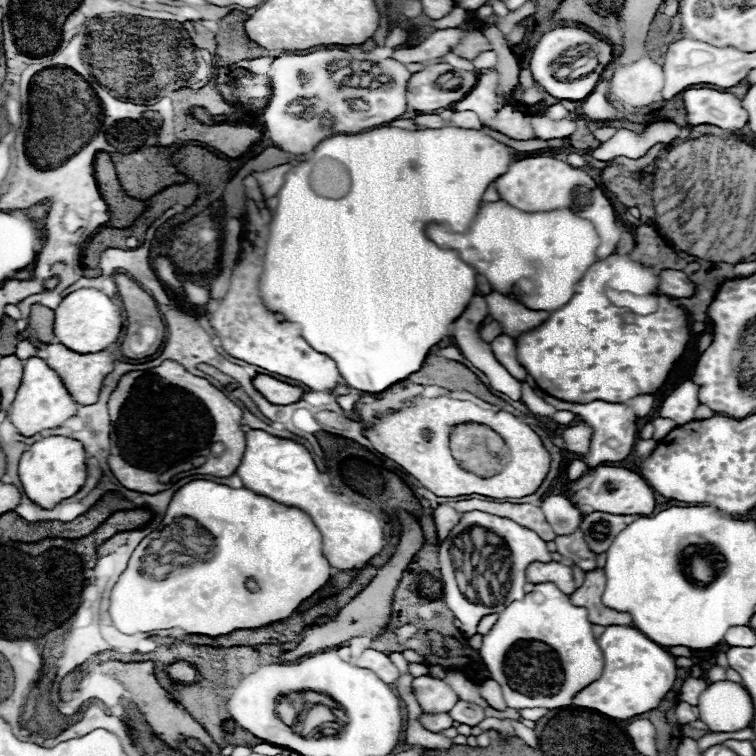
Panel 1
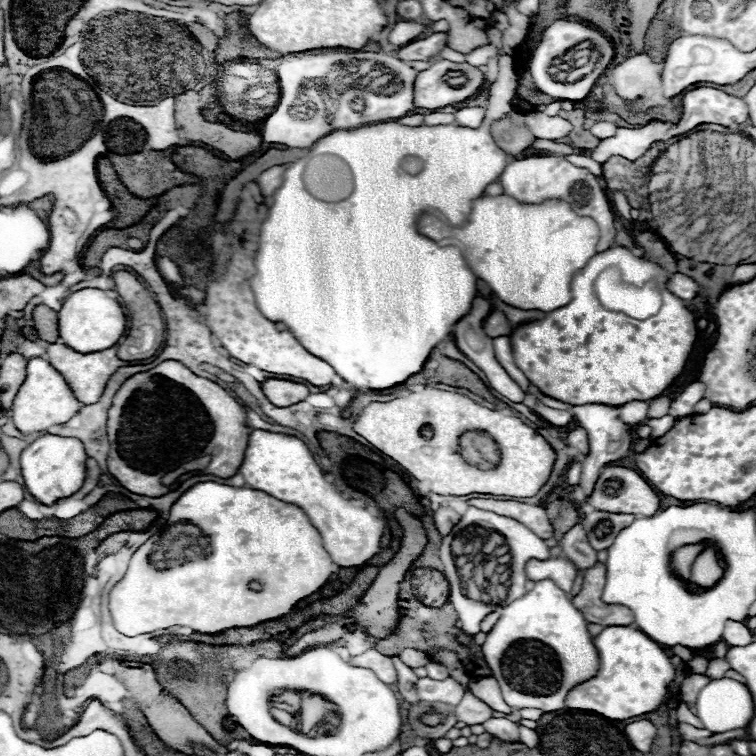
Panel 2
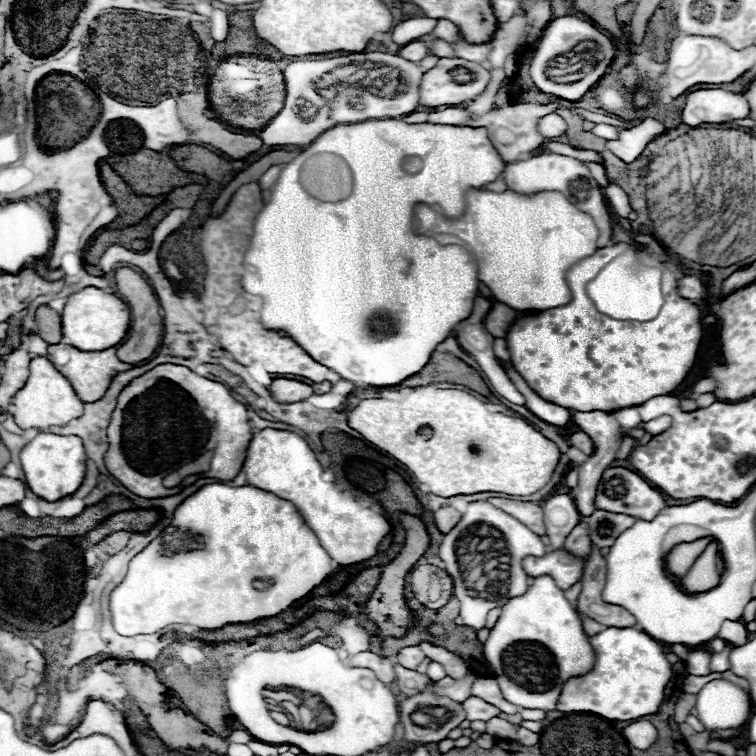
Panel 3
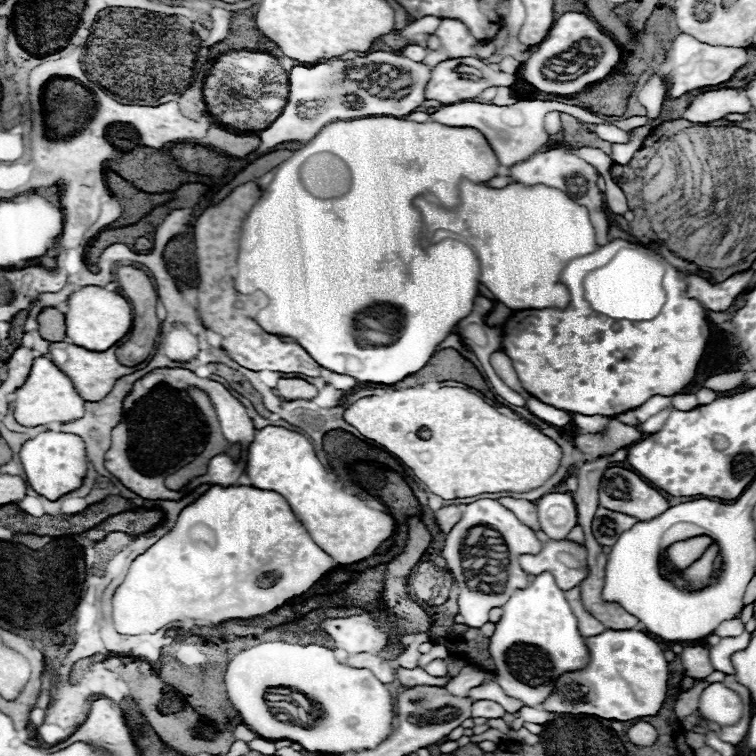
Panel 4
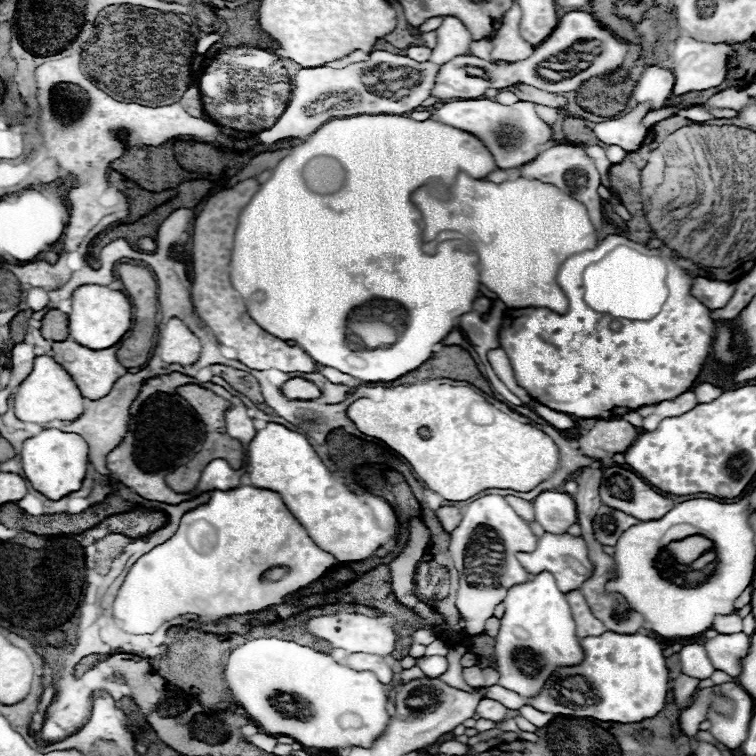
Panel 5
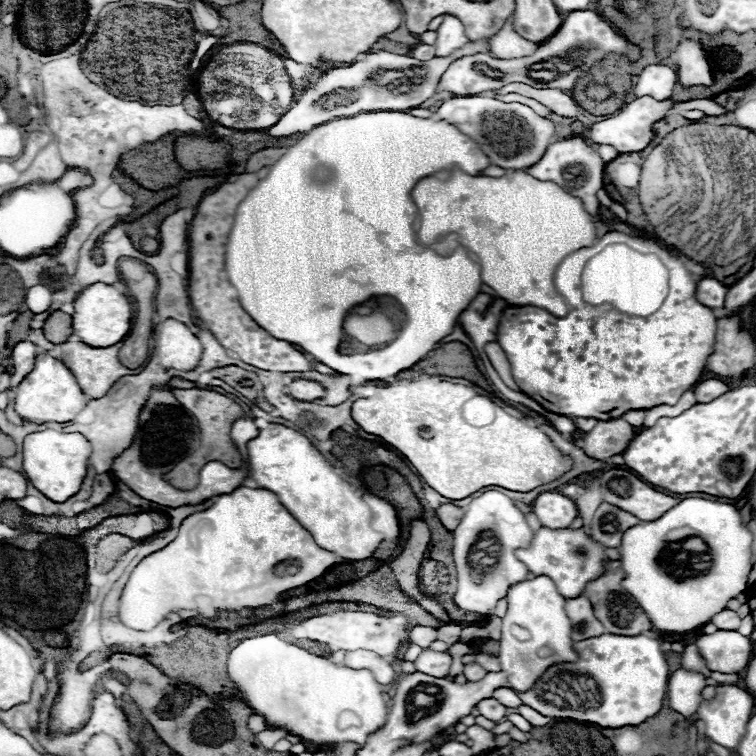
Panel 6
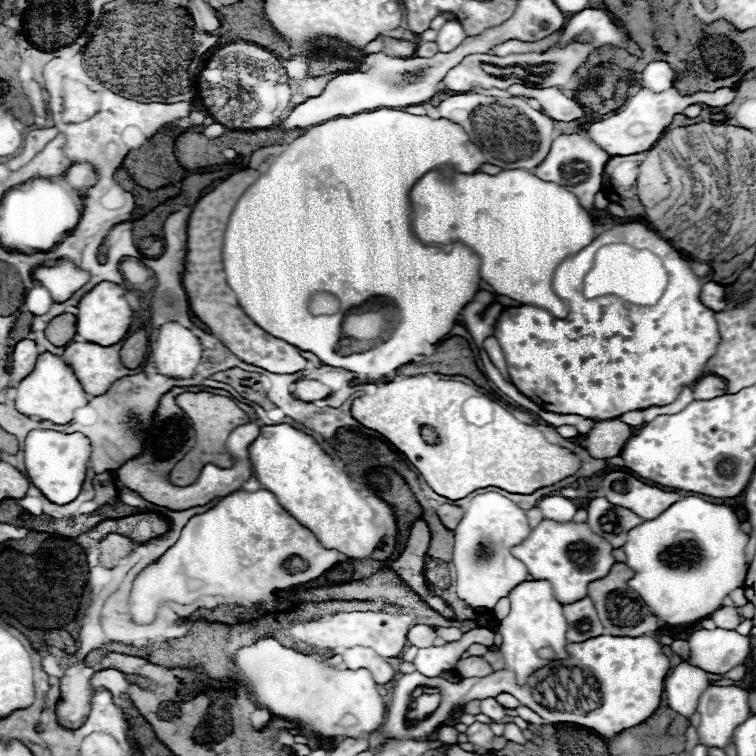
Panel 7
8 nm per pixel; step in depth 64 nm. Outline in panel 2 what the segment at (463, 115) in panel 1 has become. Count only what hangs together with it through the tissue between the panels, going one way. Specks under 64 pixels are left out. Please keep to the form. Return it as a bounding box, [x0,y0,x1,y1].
[455,107,485,128]

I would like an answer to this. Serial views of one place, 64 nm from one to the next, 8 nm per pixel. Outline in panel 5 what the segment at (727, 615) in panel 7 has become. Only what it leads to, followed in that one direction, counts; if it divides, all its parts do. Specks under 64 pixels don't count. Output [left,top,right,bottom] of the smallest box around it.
[714,614,742,634]

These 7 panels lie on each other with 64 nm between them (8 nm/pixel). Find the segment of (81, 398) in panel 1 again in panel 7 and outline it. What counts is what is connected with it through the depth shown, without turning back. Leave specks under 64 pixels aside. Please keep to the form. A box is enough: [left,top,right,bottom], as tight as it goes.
[56,342,132,396]

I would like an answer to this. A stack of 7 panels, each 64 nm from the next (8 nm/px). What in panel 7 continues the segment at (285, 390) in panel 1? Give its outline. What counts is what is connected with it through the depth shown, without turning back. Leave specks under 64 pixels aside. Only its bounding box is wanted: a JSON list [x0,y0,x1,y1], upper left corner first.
[292,380,330,402]

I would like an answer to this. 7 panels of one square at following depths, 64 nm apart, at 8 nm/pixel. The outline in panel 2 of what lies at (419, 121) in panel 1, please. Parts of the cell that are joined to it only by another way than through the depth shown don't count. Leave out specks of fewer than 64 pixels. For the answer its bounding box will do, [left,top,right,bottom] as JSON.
[424,112,454,126]

